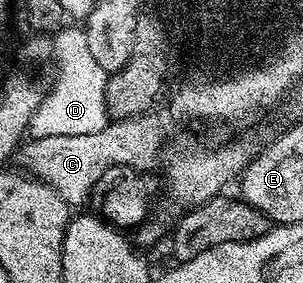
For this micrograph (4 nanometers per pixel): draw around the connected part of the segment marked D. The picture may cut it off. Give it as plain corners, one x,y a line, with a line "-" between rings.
78,27
66,28
60,29
52,39
53,60
59,62
59,78
54,79
49,94
32,116
29,132
34,139
97,133
109,122
105,102
109,74
91,54
84,31

